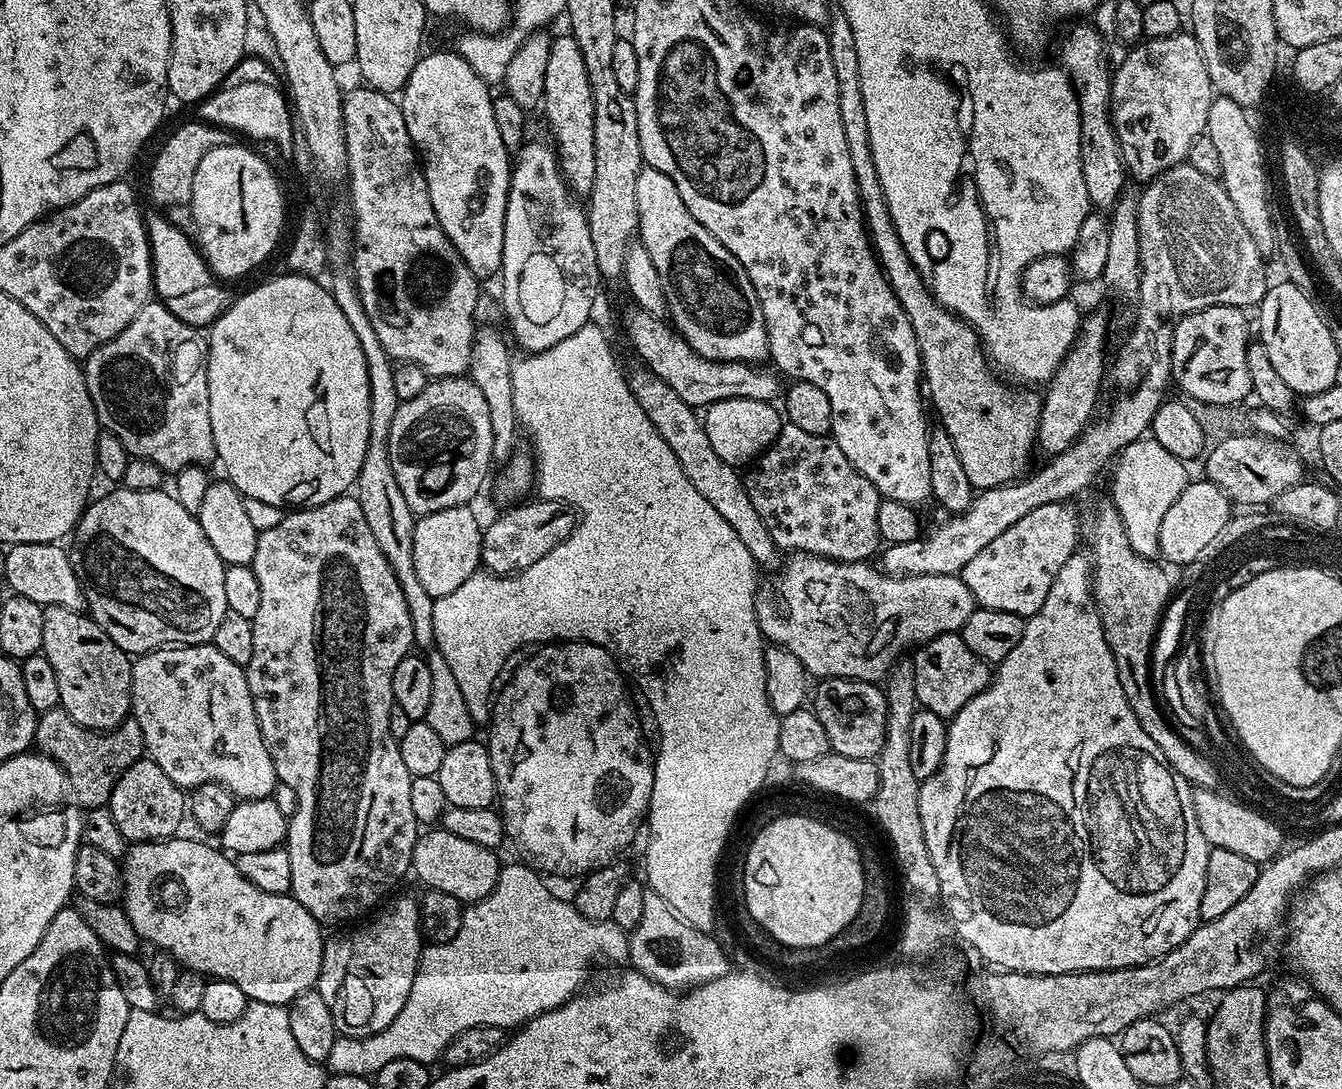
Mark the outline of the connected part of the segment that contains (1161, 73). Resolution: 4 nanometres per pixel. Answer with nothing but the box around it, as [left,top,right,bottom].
[1110,30,1214,182]

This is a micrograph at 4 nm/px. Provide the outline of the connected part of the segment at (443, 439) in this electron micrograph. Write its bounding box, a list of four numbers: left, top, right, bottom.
[390,375,493,514]

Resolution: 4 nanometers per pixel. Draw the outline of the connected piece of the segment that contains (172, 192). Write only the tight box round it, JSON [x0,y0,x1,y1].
[148,118,233,209]

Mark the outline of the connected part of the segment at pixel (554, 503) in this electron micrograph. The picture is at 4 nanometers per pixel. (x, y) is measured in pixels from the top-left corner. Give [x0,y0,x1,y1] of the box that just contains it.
[480,499,578,576]

